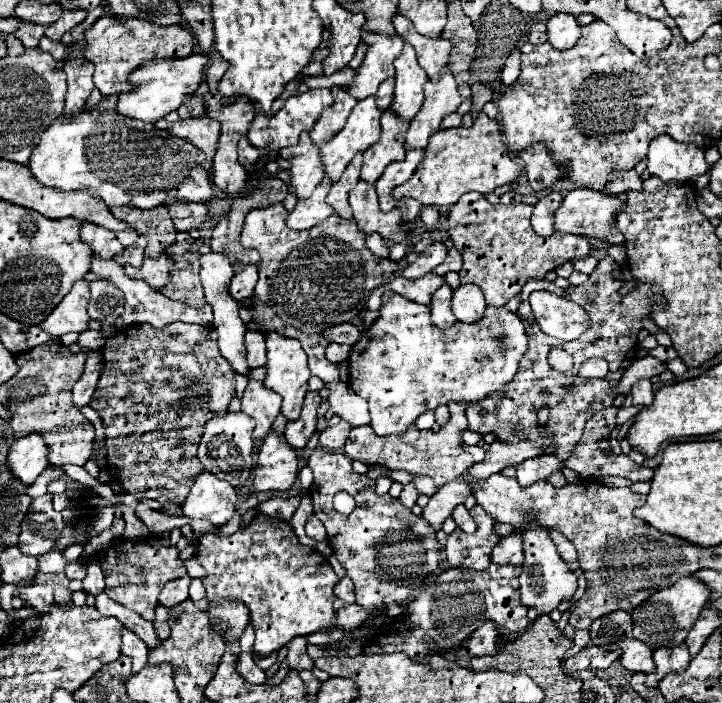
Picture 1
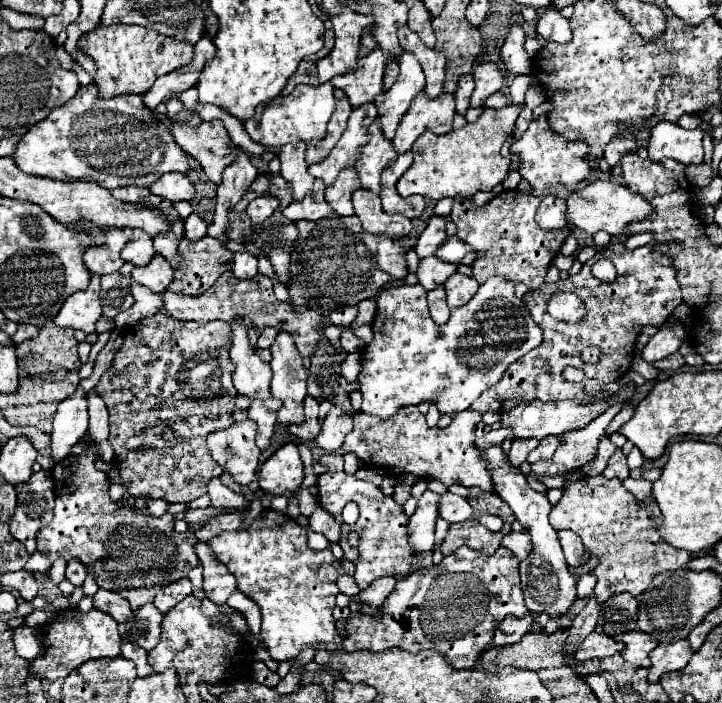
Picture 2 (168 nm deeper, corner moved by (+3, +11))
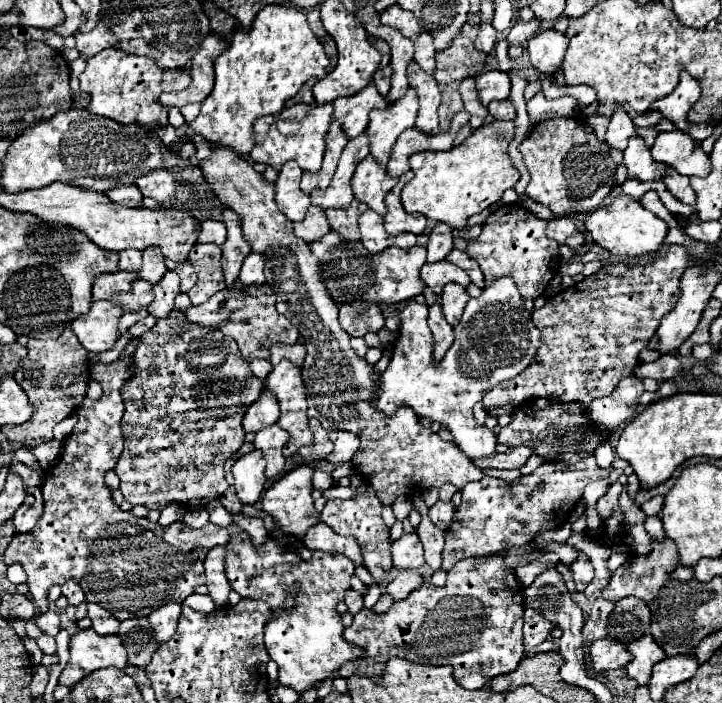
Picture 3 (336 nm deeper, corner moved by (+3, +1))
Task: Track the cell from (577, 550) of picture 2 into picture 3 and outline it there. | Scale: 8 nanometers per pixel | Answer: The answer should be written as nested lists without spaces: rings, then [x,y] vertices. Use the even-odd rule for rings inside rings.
[[[582,551],[578,553],[578,559],[570,565],[570,571],[572,571],[572,575],[574,575],[576,591],[584,591],[584,587],[586,587],[586,585],[592,581],[592,577],[594,577],[594,569],[592,569],[588,557],[586,557]]]

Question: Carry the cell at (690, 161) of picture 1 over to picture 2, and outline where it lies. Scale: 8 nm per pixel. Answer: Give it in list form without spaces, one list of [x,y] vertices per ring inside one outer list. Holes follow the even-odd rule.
[[[660,121],[650,131],[648,143],[648,157],[652,161],[660,161],[664,157],[676,159],[684,165],[702,163],[704,149],[702,149],[702,129],[682,129],[676,123]]]

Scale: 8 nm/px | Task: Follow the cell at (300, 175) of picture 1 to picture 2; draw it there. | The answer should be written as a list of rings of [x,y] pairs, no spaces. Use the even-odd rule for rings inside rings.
[[[298,143],[296,147],[292,145],[282,147],[278,153],[278,159],[282,163],[280,175],[286,179],[294,201],[302,201],[314,185],[314,177],[308,173],[304,163],[304,151],[306,151],[306,143]]]

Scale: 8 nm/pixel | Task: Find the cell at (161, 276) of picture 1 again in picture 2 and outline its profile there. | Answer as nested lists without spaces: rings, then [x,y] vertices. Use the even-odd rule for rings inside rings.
[[[156,255],[146,267],[134,267],[132,271],[132,279],[154,293],[164,293],[172,283],[172,277],[174,277],[174,271],[170,263],[160,255]]]

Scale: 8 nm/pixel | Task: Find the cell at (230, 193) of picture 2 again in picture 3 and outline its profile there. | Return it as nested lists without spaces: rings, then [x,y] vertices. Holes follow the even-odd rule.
[[[226,209],[226,211],[222,211],[222,217],[224,217],[222,221],[226,225],[226,231],[228,231],[226,241],[220,245],[222,267],[224,267],[224,275],[226,275],[226,285],[232,287],[232,283],[238,279],[240,263],[250,253],[250,247],[248,247],[248,243],[244,243],[244,237],[242,237],[240,215],[236,215],[232,209]]]

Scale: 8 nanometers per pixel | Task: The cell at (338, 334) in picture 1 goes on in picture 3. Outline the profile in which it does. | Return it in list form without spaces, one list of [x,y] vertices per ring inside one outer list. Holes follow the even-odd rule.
[[[346,303],[340,307],[338,319],[350,337],[378,333],[384,327],[384,317],[376,303]]]

